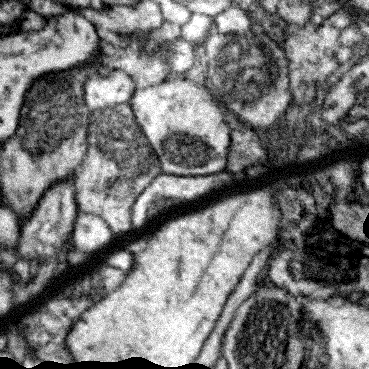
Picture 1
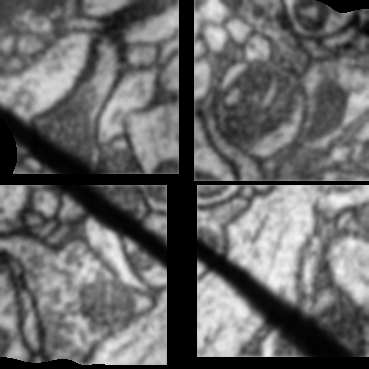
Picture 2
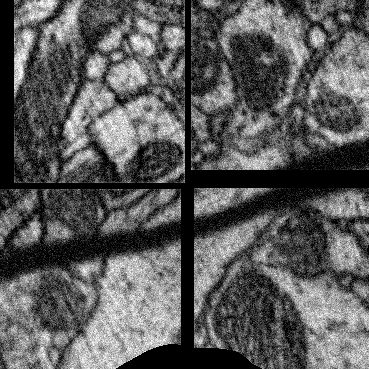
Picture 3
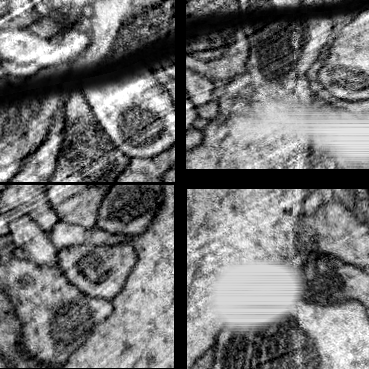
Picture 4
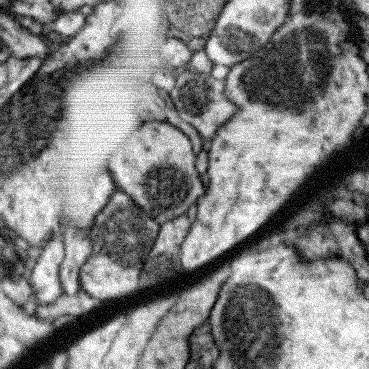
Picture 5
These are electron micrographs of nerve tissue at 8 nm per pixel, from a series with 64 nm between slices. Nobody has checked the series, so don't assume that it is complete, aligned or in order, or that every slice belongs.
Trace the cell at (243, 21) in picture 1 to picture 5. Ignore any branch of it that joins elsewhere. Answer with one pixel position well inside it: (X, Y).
(176, 54)

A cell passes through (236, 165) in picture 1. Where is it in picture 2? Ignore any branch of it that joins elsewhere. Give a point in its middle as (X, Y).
(249, 172)

